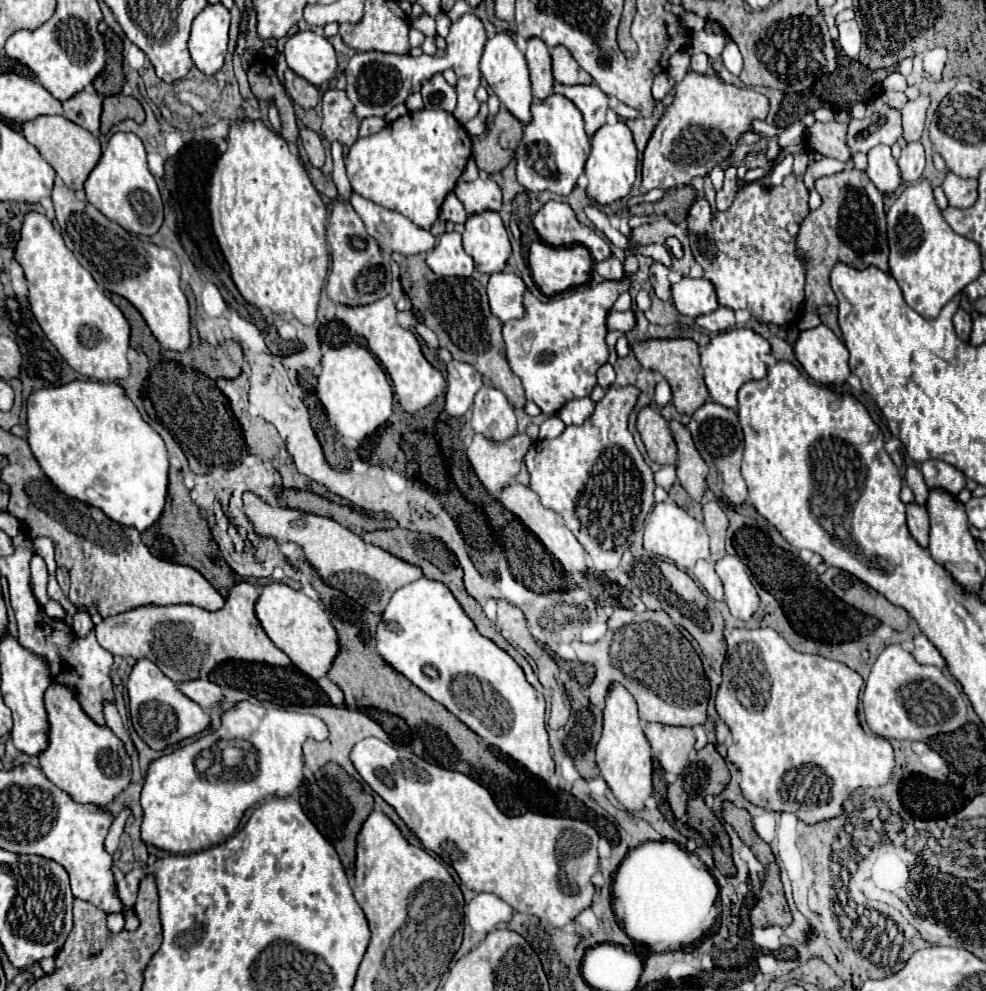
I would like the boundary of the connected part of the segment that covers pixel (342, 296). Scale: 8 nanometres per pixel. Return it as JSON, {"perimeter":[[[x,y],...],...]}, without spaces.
{"perimeter":[[[335,141],[331,147],[333,153],[333,181],[337,185],[339,195],[343,201],[335,201],[333,211],[329,215],[329,227],[327,227],[327,241],[331,245],[331,273],[327,279],[327,295],[333,303],[341,303],[347,307],[361,307],[369,305],[377,299],[383,299],[391,291],[391,273],[385,265],[383,253],[377,245],[377,241],[365,231],[365,225],[361,217],[353,211],[349,205],[351,197],[351,185],[345,175],[345,163],[343,163],[343,147]]]}

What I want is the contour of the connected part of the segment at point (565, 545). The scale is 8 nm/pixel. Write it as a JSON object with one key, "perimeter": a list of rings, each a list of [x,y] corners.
{"perimeter":[[[515,483],[515,485],[509,485],[509,487],[499,495],[499,501],[501,501],[511,513],[515,513],[515,515],[541,539],[541,543],[545,545],[545,549],[547,549],[555,559],[561,561],[561,565],[563,565],[563,569],[565,569],[567,573],[573,573],[573,575],[575,575],[575,573],[585,573],[585,571],[587,571],[587,553],[585,553],[583,545],[581,545],[581,543],[575,539],[575,535],[565,527],[563,519],[561,519],[555,511],[545,509],[545,507],[541,505],[537,493],[533,493],[529,487],[525,487],[525,485],[521,485],[521,483]]]}

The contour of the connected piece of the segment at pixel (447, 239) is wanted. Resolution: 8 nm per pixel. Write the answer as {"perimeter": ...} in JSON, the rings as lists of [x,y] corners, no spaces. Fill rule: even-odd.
{"perimeter":[[[457,231],[441,235],[433,251],[427,253],[427,265],[439,277],[471,277],[475,269],[473,259],[463,251]]]}

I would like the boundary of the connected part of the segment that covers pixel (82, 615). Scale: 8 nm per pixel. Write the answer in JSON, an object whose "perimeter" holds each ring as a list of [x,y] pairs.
{"perimeter":[[[77,605],[77,613],[73,615],[73,629],[75,629],[75,633],[79,637],[85,637],[91,627],[93,627],[93,621],[91,621],[89,611],[83,605]]]}

